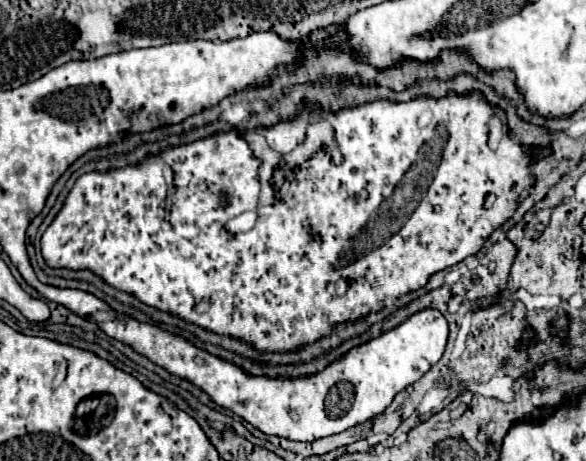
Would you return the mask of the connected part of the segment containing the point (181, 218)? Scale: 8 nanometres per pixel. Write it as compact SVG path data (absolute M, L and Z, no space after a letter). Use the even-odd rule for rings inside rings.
M450 94L448 98L442 100L412 100L408 104L394 104L394 102L372 102L362 108L352 108L352 110L342 110L338 114L332 114L330 124L336 130L336 138L342 146L342 156L344 162L342 166L334 166L332 158L328 156L326 150L318 150L310 156L306 164L302 164L298 170L290 174L282 174L280 170L274 170L272 186L276 190L276 200L272 206L258 206L258 194L260 194L260 180L258 180L258 160L252 156L252 150L246 146L242 134L226 132L226 134L216 134L206 140L198 140L188 146L178 146L162 152L160 156L148 156L144 162L138 166L128 166L120 170L112 170L106 174L84 174L76 180L72 192L66 198L64 208L56 216L56 220L48 226L48 230L42 236L42 256L48 266L52 268L88 268L102 276L108 284L134 294L138 300L144 304L150 304L160 310L168 310L178 314L180 318L194 322L210 332L218 334L230 334L246 340L258 350L270 350L270 352L286 352L286 350L296 350L302 344L314 342L320 336L326 336L332 332L332 328L340 322L346 320L358 320L366 314L370 314L376 308L382 308L386 300L396 300L402 294L408 294L420 286L426 284L426 280L448 266L454 266L462 262L466 256L476 254L482 246L482 240L500 224L510 218L518 206L518 198L534 184L532 174L536 168L536 160L532 160L530 150L524 146L516 146L512 142L512 136L508 134L508 126L504 122L504 114L492 106L488 106L480 94L470 94L470 96L456 96ZM162 164L170 164L174 170L174 204L170 208L170 216L164 216L164 196L166 196L166 186L164 186L164 176L162 176ZM486 194L496 194L496 204L490 210L482 208L484 196ZM256 210L258 212L258 222L250 232L242 234L230 234L222 226L226 220L248 212ZM350 252L350 260L342 264L342 256ZM338 278L344 278L350 282L344 294L338 294ZM200 300L208 300L210 308L206 312L196 312L194 306Z

